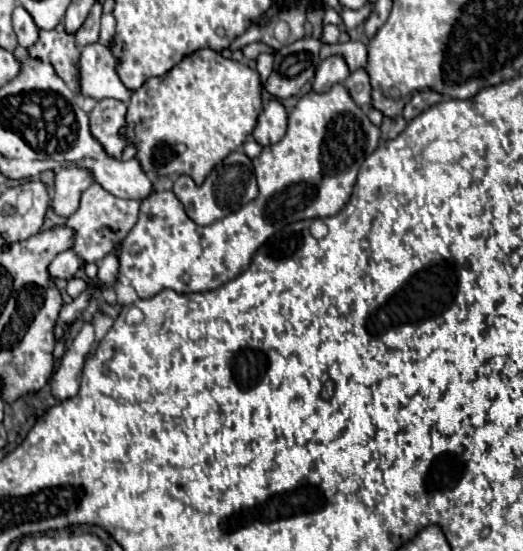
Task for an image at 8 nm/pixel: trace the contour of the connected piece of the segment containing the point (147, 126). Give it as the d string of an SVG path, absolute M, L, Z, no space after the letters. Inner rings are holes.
M200 49L132 93L128 125L122 133L138 147L136 157L146 173L190 175L196 185L202 185L214 165L240 149L246 137L252 135L260 113L260 75L212 49Z

